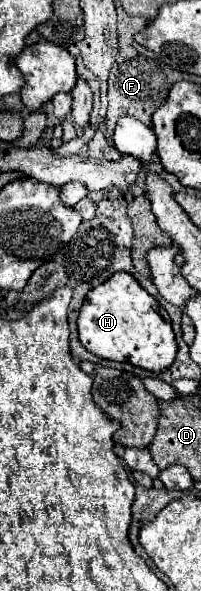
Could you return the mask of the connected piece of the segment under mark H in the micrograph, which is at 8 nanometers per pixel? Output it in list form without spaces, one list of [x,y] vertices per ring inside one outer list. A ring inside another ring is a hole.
[[[127,272],[113,274],[87,294],[87,300],[79,310],[77,326],[81,344],[105,360],[129,362],[157,374],[167,370],[177,356],[177,342],[169,316]]]

